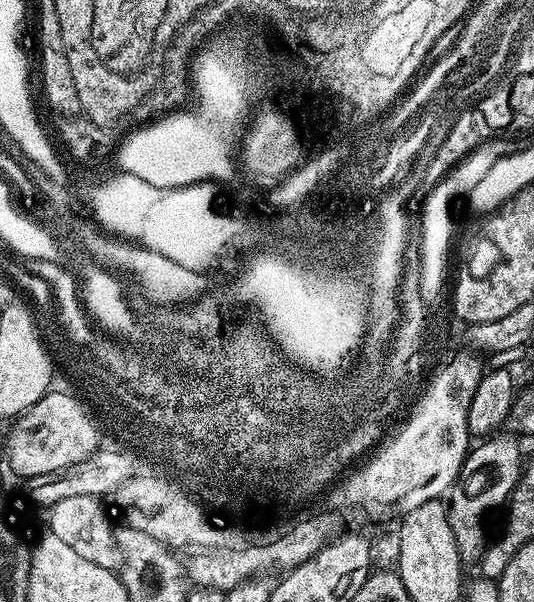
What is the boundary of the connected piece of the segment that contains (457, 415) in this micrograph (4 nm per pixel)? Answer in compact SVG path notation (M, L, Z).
M464 350L461 356L454 357L446 366L444 364L427 381L426 387L411 409L413 412L409 414L408 421L397 430L393 440L385 439L379 445L378 450L373 451L357 467L356 476L353 476L353 481L348 486L343 499L357 502L363 515L367 518L369 516L372 520L392 520L395 516L396 520L403 518L408 512L417 509L423 503L429 503L432 500L439 501L443 497L443 492L445 495L451 489L458 478L464 457L470 451L468 411L470 410L470 398L474 398L474 390L478 390L478 382L482 375L479 359L481 360L479 355Z

